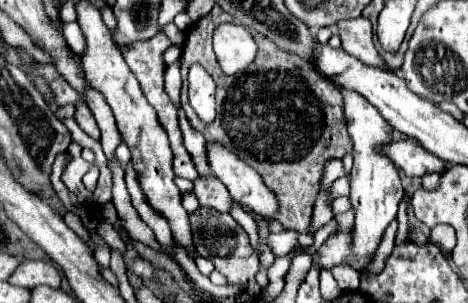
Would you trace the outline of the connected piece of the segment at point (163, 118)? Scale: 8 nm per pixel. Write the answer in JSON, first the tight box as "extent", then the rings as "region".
{"extent":[122,31,198,177],"region":[[[160,31],[156,37],[148,39],[146,41],[138,41],[130,45],[129,47],[124,47],[122,49],[122,55],[130,67],[130,71],[136,75],[138,83],[142,85],[142,91],[148,99],[148,103],[156,109],[156,115],[158,115],[158,121],[162,125],[162,129],[168,133],[170,137],[170,147],[172,147],[172,153],[174,153],[174,173],[178,177],[198,177],[196,169],[194,169],[194,163],[188,155],[188,151],[184,149],[182,145],[182,131],[178,127],[178,109],[170,103],[166,91],[164,91],[164,71],[166,71],[166,63],[162,59],[162,53],[166,51],[166,47],[170,47],[168,43],[168,37]]]}

